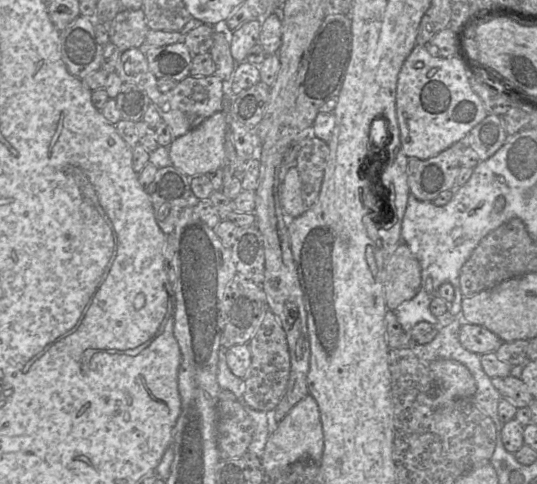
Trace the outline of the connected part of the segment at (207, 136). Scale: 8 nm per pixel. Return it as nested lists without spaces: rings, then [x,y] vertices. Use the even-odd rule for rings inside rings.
[[[217,112],[195,129],[174,139],[168,147],[172,166],[189,177],[217,170],[225,159],[226,131],[225,114]]]

